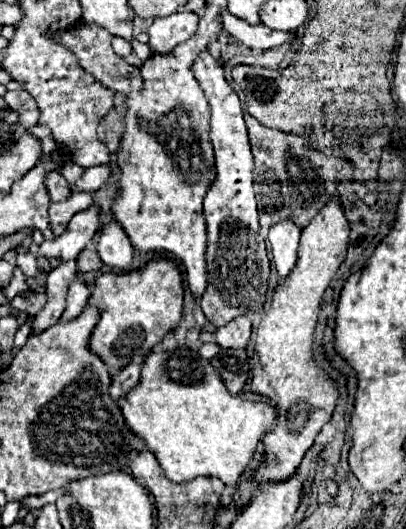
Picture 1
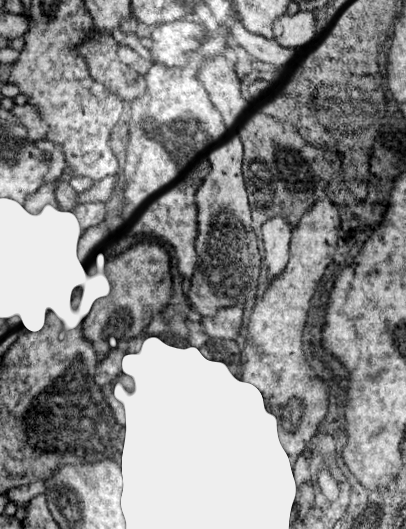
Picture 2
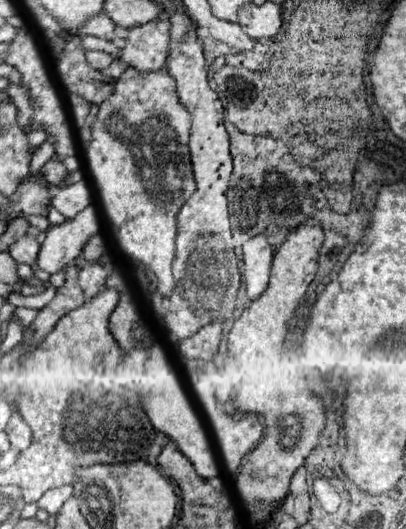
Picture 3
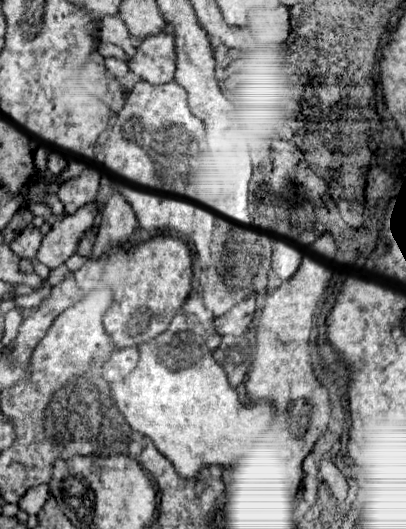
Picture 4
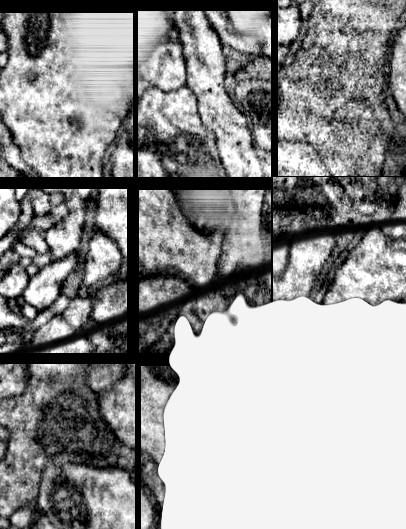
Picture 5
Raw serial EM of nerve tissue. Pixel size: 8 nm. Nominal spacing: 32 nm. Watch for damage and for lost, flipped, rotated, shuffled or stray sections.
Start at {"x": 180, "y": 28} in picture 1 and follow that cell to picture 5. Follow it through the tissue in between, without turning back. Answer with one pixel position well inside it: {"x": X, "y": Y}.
{"x": 165, "y": 68}

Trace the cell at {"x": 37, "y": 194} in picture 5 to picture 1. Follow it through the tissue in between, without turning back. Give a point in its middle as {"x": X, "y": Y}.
{"x": 59, "y": 188}

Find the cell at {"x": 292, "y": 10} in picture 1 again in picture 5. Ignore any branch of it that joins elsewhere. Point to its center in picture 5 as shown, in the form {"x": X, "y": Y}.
{"x": 282, "y": 25}

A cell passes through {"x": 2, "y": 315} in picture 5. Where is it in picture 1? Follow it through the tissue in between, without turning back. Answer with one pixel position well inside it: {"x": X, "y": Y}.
{"x": 0, "y": 274}

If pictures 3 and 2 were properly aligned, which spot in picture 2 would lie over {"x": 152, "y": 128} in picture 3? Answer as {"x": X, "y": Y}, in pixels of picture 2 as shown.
{"x": 184, "y": 128}

